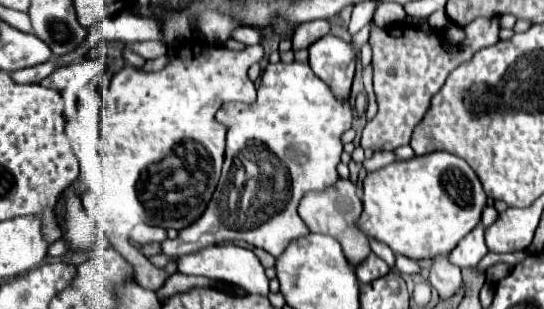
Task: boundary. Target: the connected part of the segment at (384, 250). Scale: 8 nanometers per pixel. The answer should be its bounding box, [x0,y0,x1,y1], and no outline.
[369,239,395,267]

